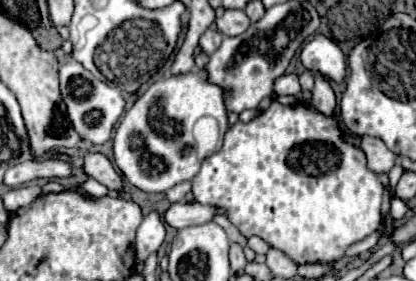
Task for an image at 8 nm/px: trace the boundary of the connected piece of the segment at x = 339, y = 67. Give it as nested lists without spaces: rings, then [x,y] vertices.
[[[315,34],[301,50],[301,62],[311,72],[321,72],[327,80],[341,82],[345,78],[345,54],[335,40]]]

